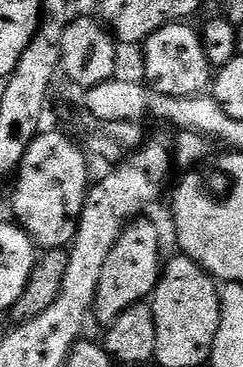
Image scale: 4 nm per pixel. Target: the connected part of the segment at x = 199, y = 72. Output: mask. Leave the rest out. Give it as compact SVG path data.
M189 23L159 27L159 31L152 33L140 46L139 52L141 65L145 68L144 80L152 92L165 97L196 97L210 88L211 66L203 51L198 30L192 29Z

